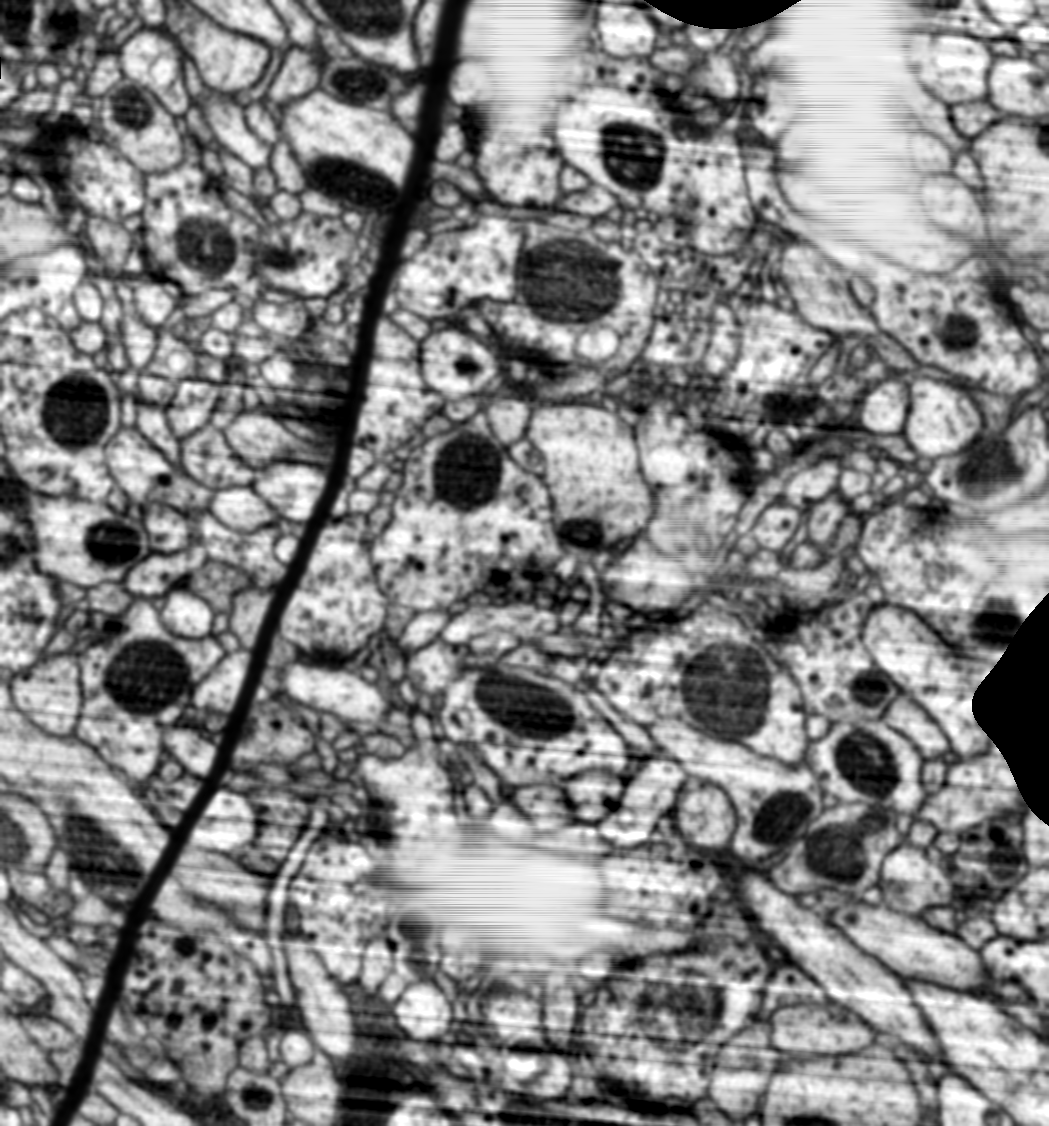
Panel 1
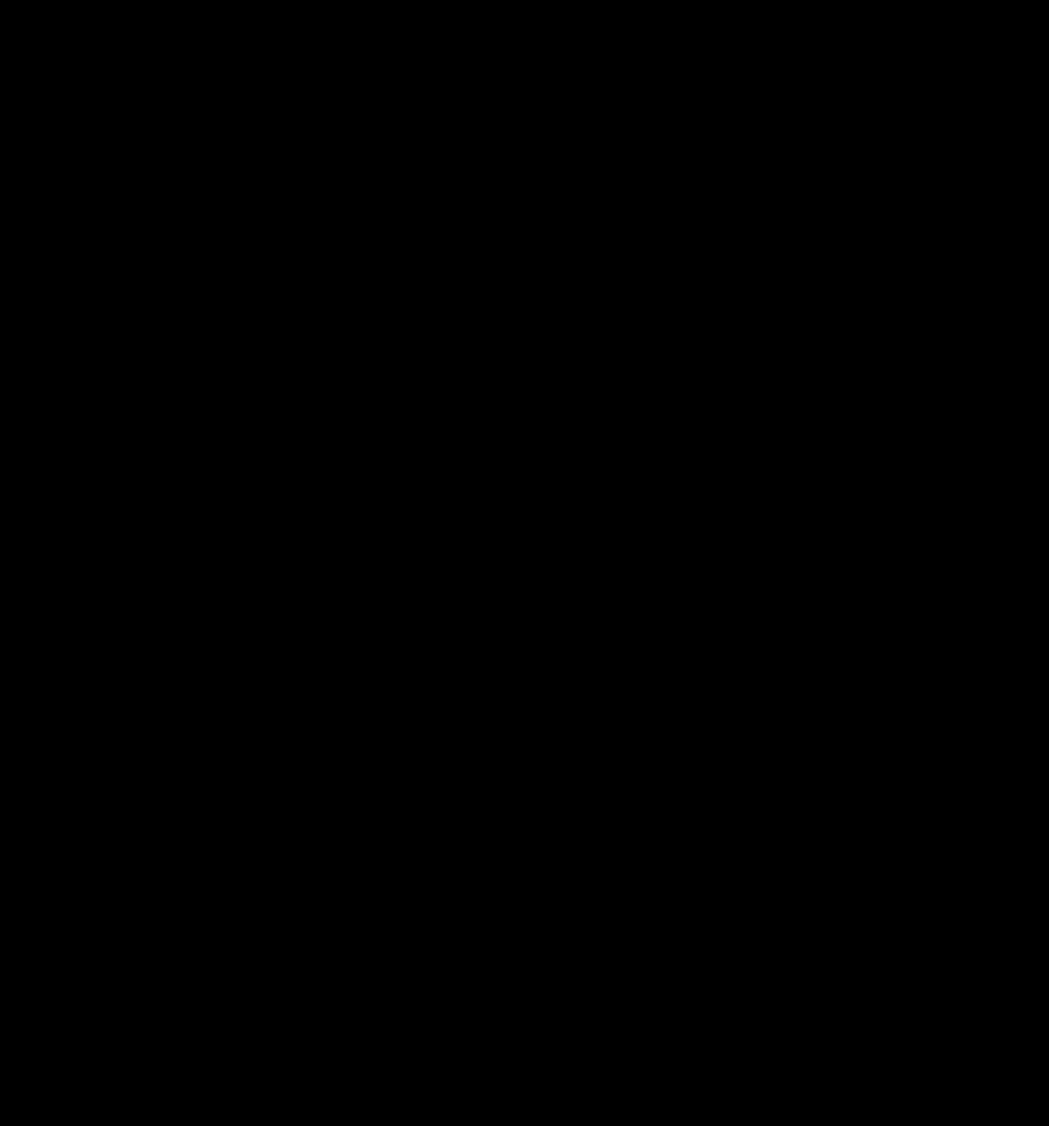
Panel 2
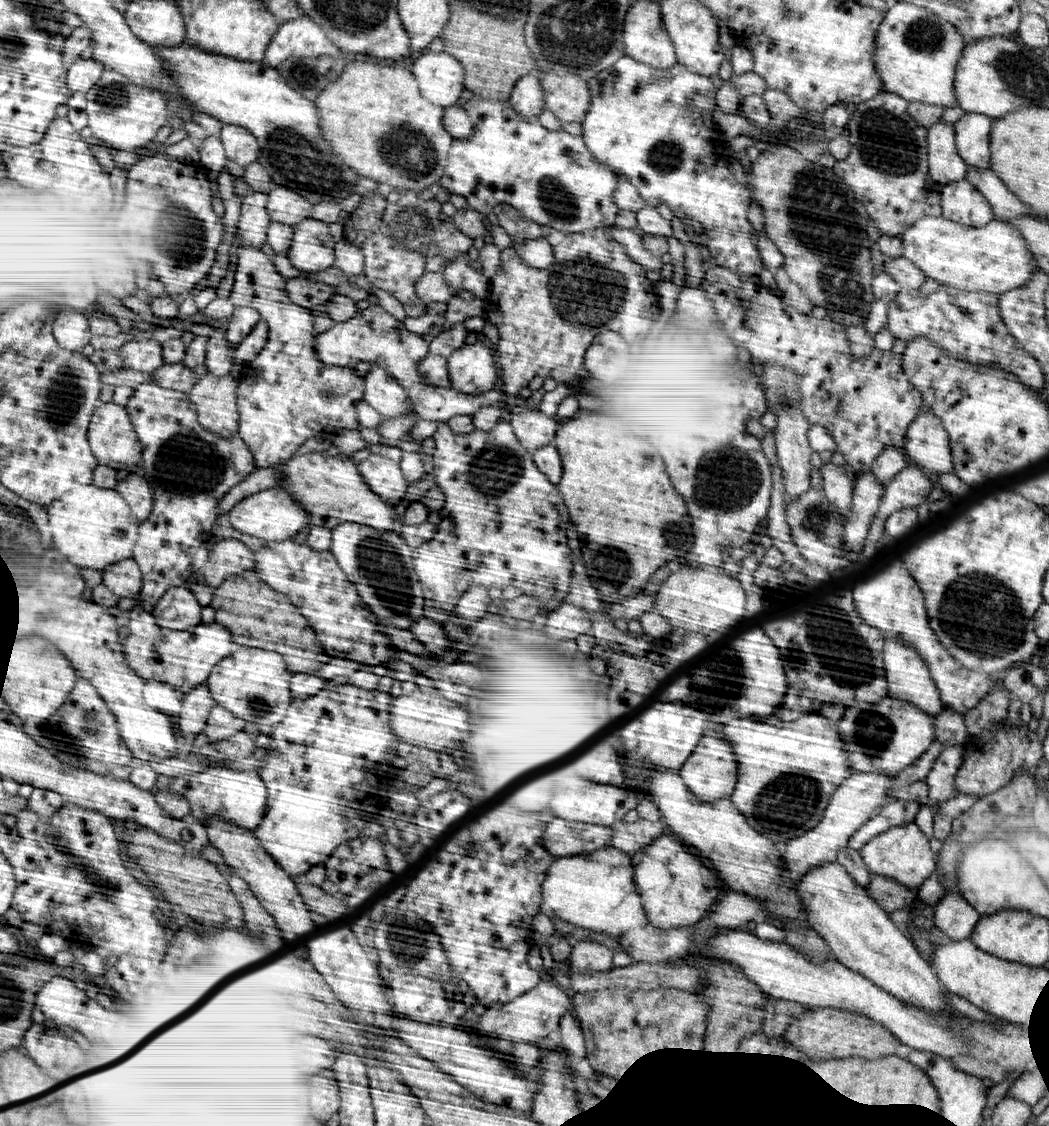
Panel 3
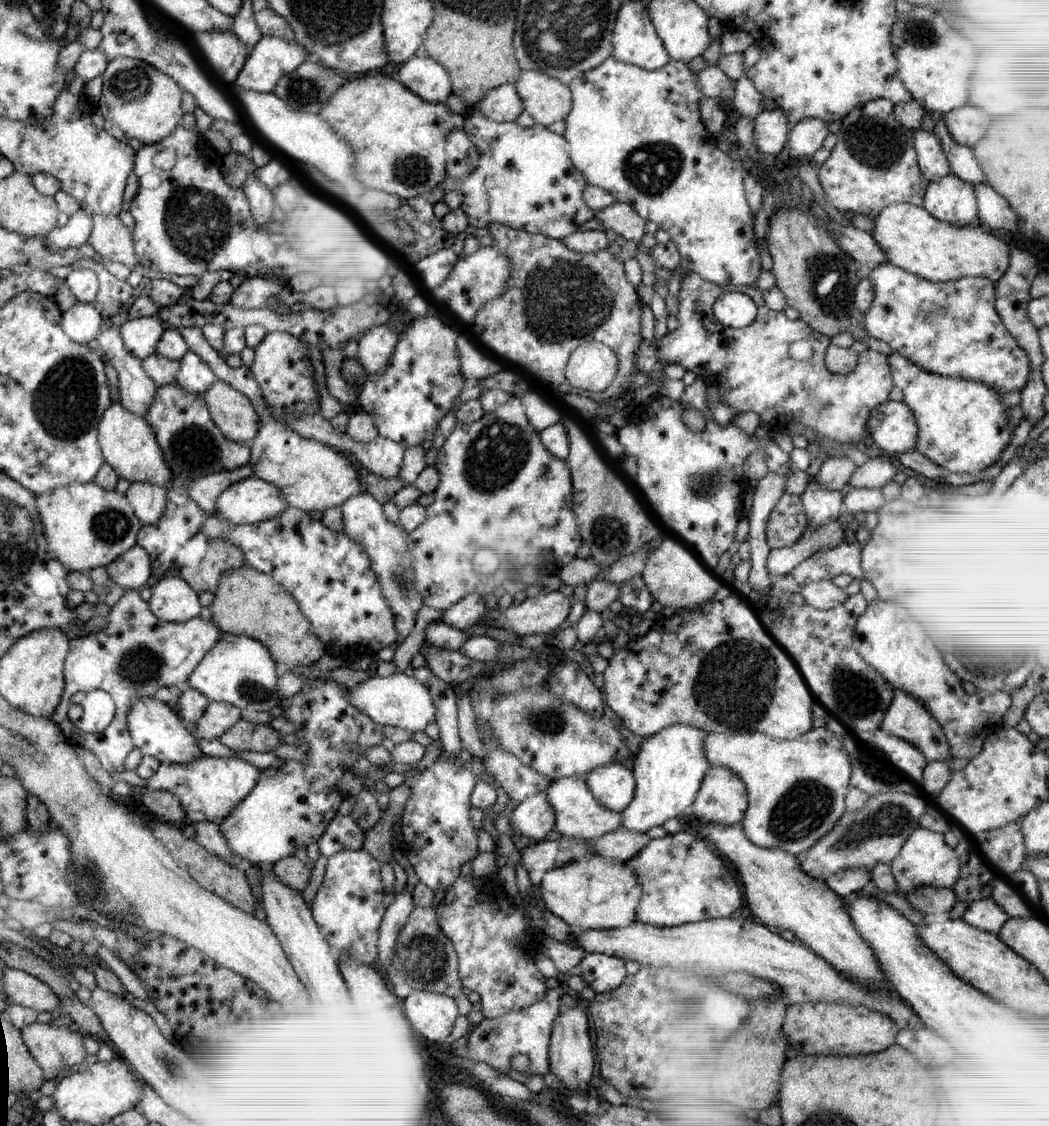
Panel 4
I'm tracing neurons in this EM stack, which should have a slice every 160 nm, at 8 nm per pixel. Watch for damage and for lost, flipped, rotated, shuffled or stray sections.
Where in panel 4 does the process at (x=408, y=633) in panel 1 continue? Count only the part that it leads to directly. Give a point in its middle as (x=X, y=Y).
(x=463, y=615)

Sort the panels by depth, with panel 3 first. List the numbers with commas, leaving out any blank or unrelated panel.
3, 4, 1

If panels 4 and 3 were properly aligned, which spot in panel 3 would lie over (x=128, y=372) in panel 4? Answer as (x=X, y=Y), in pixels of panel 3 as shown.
(x=122, y=384)

